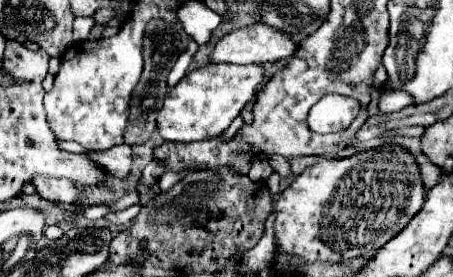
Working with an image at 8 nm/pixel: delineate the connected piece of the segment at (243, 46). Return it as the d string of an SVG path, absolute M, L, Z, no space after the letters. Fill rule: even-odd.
M253 23L223 35L213 47L211 63L263 65L267 61L279 61L289 57L295 47L297 45L285 33L263 23Z

